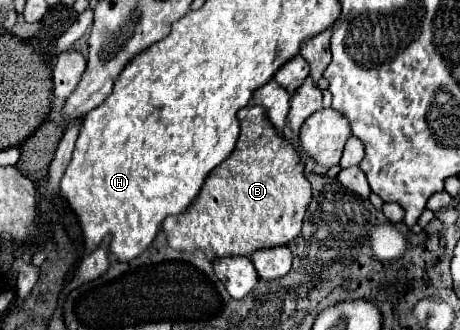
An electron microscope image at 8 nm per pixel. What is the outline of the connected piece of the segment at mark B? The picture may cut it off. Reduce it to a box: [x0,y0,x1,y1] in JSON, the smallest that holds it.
[162,105,310,257]

